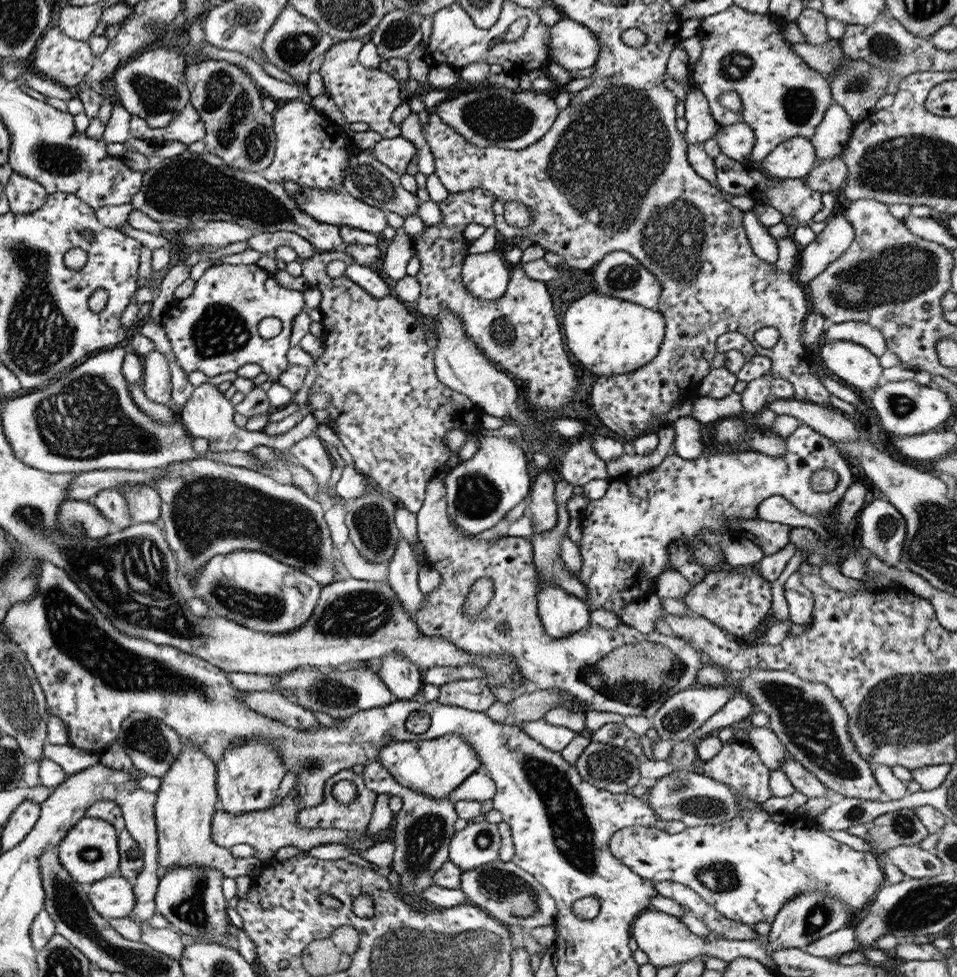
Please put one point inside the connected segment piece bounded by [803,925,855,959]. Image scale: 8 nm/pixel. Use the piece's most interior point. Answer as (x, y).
(833, 945)

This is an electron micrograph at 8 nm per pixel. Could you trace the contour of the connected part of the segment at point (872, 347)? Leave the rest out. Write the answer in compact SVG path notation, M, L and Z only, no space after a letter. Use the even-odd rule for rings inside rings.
M840 322L832 324L823 333L822 343L833 342L833 340L845 340L845 342L855 342L859 346L864 346L871 354L881 357L885 352L885 340L881 332L869 324L863 322Z

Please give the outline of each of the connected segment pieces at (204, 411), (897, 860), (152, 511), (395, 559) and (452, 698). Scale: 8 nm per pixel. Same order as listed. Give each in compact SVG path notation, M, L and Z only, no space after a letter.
M201 383L197 387L193 387L191 397L187 402L178 408L179 420L182 426L192 438L205 438L209 441L207 450L209 451L241 451L249 453L253 447L269 446L269 448L277 448L277 450L285 452L291 445L303 440L309 436L313 430L317 428L317 422L312 413L305 413L303 419L299 424L295 425L293 429L280 435L267 435L261 431L248 431L244 427L238 427L233 424L234 408L225 399L217 387L209 383Z
M903 845L893 846L884 850L884 856L889 859L891 864L897 866L902 872L904 878L919 879L931 878L937 876L941 872L941 861L937 858L934 852L923 850L918 845Z
M137 484L137 486L123 486L121 494L127 501L129 519L133 523L160 523L161 499L153 486Z
M399 538L397 548L387 565L386 583L393 590L406 614L414 621L414 613L425 603L417 587L418 564L405 538Z
M458 679L438 686L438 703L473 712L484 712L495 702L485 679Z

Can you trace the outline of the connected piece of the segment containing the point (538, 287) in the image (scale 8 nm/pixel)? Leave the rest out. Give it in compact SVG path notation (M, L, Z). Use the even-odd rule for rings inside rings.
M481 187L448 194L445 200L437 203L437 207L441 210L442 221L437 226L423 226L421 234L416 238L409 236L413 255L420 262L420 268L414 276L420 286L419 307L423 313L428 313L430 316L437 315L437 311L441 307L455 313L461 319L463 331L470 341L474 342L474 346L479 348L483 357L493 364L499 364L501 368L507 368L507 372L510 375L515 374L515 378L529 382L529 384L525 384L527 386L527 398L529 398L527 405L530 405L532 410L556 410L566 406L572 400L575 386L578 383L575 376L575 364L569 362L565 350L563 350L561 332L559 332L545 282L527 278L521 268L512 266L508 286L497 300L473 298L473 294L469 294L461 282L461 265L463 265L463 259L467 255L467 242L463 238L463 227L471 223L480 224L485 228L491 225L495 226L491 211L491 204L495 200L493 193L489 193Z

